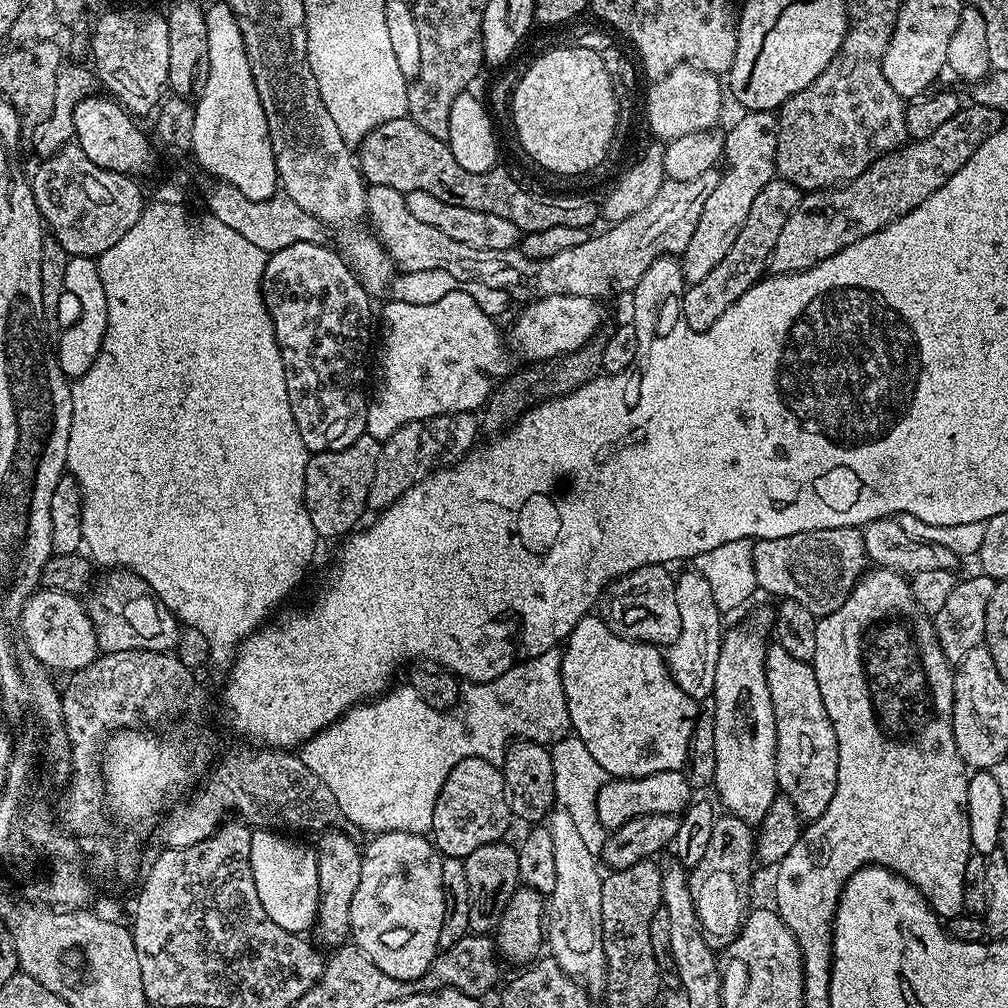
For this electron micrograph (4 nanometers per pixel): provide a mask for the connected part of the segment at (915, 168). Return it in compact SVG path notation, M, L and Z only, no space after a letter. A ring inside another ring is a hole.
M969 103L954 114L943 126L938 126L930 138L912 140L903 148L895 148L869 166L858 178L839 188L823 192L809 192L800 205L786 218L778 242L774 242L768 267L773 273L804 272L834 254L844 252L846 246L854 246L862 238L890 226L898 218L910 214L934 190L938 190L948 179L1006 122L1005 113L994 106Z

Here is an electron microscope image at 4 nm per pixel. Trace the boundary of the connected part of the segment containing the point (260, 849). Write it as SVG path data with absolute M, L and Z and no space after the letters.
M257 828L250 838L250 870L254 870L254 887L262 901L262 910L282 926L282 930L304 934L315 925L320 901L318 862L315 847L283 836L283 831Z

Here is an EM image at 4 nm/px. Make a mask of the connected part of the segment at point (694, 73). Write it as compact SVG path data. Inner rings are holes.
M680 64L670 74L655 81L648 92L648 128L653 137L661 142L682 138L682 134L707 132L717 127L720 107L724 96L720 93L722 80L719 75L707 72L695 64Z

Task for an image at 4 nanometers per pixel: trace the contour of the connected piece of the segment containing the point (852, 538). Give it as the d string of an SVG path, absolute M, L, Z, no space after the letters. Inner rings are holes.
M827 528L790 534L786 538L757 540L752 553L757 589L765 588L776 598L802 602L817 618L838 610L857 580L863 577L868 560L860 528Z

